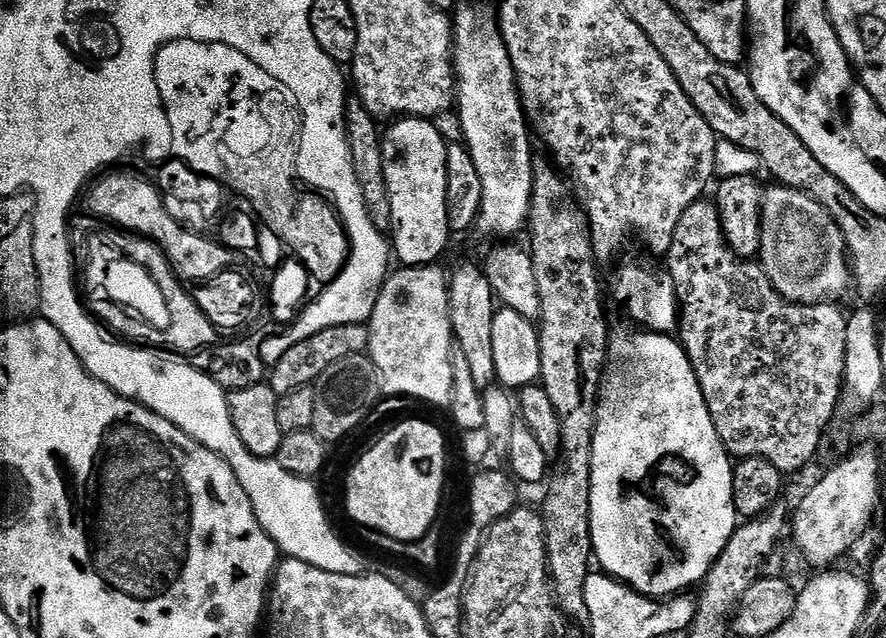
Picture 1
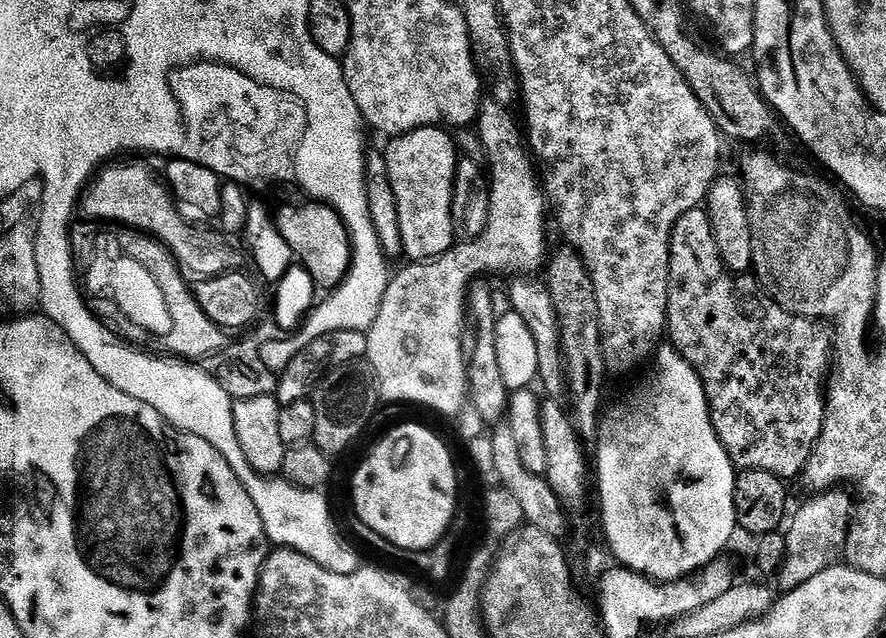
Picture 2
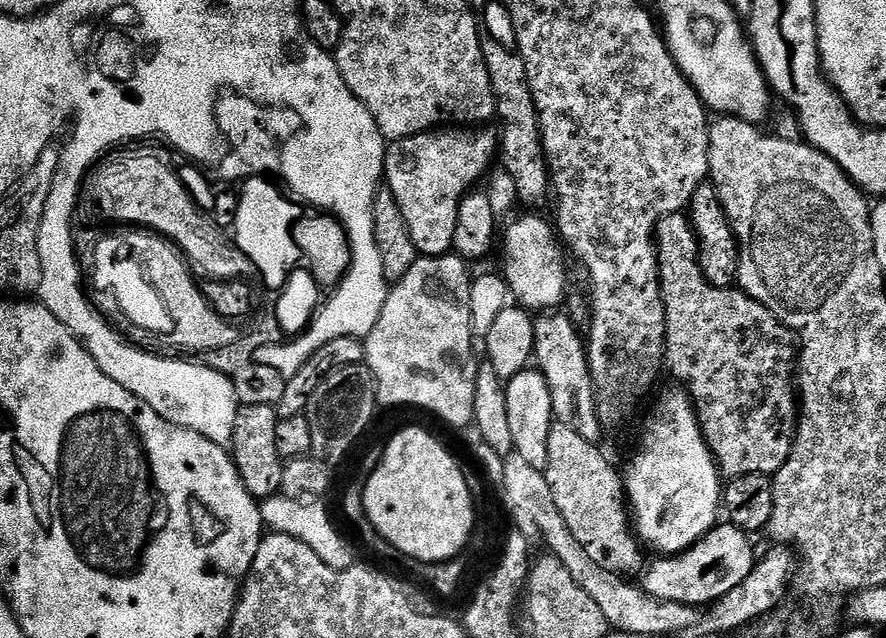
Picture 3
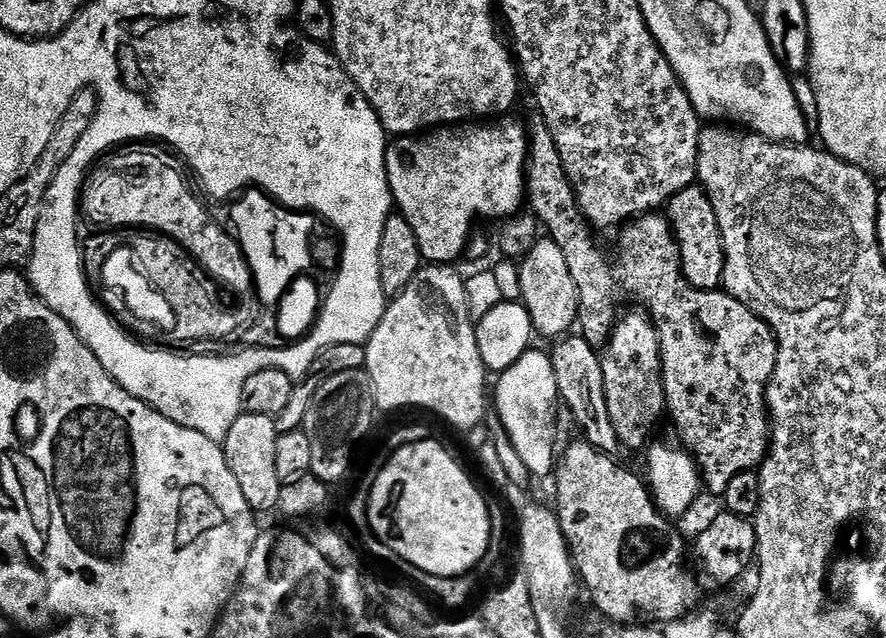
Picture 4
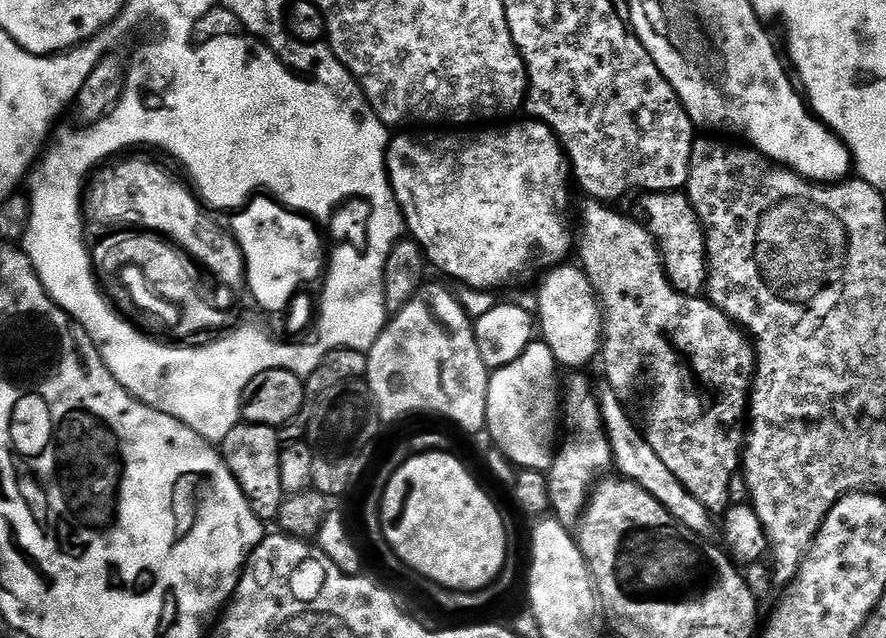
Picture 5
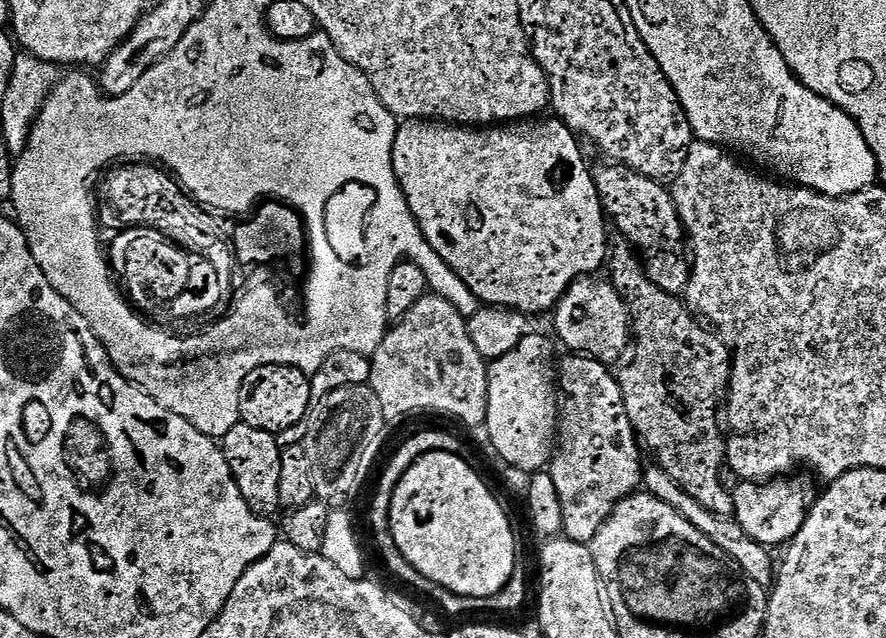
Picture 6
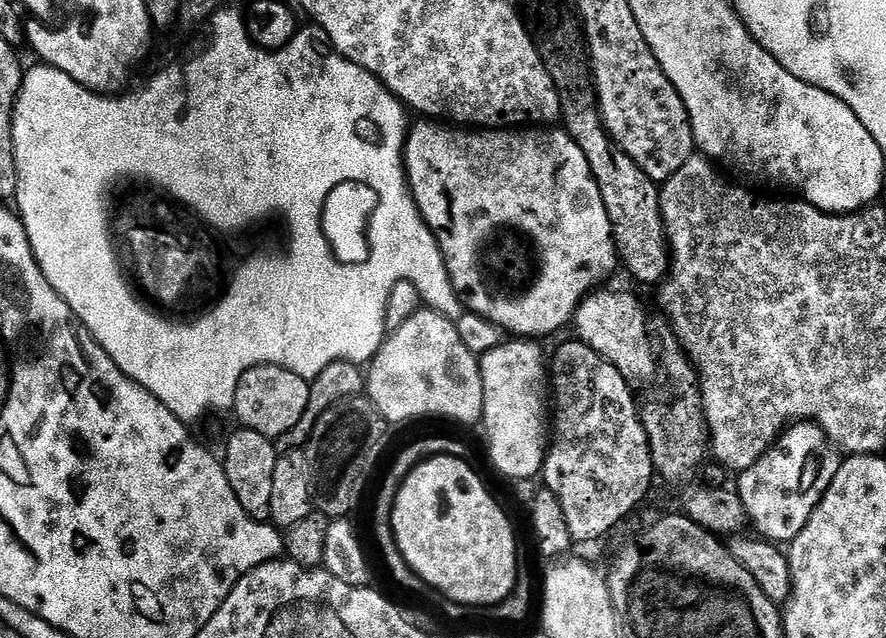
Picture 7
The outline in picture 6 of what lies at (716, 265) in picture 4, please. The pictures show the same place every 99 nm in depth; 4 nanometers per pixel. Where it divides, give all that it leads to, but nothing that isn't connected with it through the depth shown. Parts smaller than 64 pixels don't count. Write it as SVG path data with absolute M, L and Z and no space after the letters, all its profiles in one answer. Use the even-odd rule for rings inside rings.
M608 162L605 165L604 180L602 176L605 217L639 256L650 282L666 294L683 297L690 280L690 264L686 259L684 223L674 206L671 191L661 181L638 174L625 164Z

